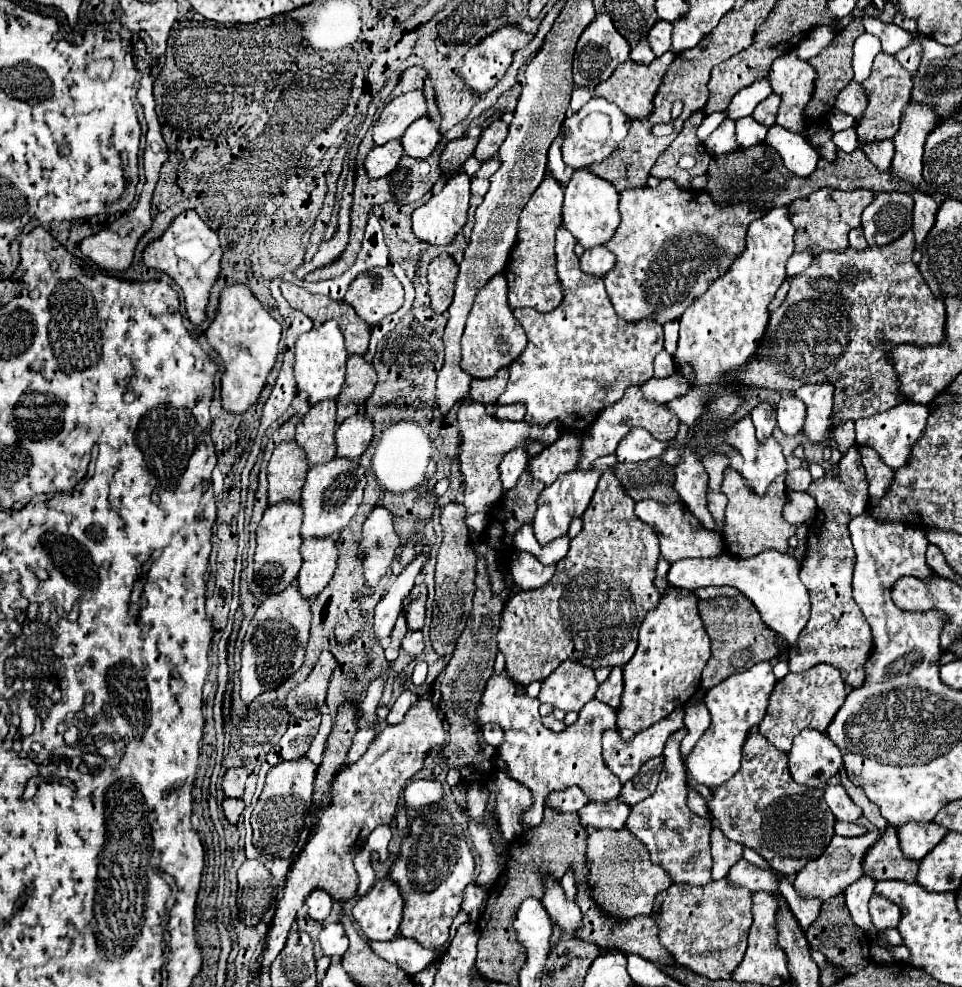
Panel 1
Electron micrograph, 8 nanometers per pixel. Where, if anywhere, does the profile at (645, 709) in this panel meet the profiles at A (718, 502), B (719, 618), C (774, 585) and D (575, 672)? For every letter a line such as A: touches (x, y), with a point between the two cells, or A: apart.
A: apart
B: touches (709, 640)
C: touches (681, 587)
D: apart

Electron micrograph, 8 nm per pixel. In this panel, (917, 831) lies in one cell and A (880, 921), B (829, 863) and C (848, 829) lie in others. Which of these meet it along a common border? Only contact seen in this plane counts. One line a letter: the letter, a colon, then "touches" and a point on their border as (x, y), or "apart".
A: apart
B: apart
C: apart

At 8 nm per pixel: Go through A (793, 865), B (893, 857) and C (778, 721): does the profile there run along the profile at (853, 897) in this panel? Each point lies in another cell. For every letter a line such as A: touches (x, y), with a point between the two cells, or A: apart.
A: apart
B: touches (871, 876)
C: apart

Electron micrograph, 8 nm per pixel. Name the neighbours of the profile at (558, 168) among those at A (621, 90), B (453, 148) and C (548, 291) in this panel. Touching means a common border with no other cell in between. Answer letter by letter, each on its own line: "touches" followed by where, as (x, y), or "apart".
A: apart
B: apart
C: touches (556, 178)

